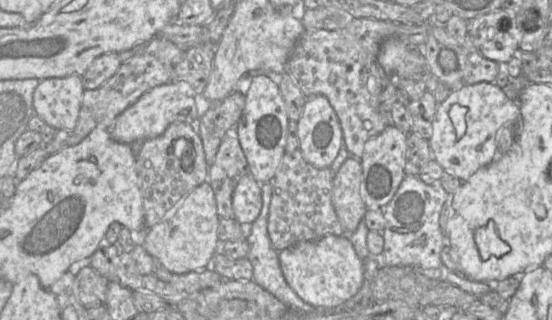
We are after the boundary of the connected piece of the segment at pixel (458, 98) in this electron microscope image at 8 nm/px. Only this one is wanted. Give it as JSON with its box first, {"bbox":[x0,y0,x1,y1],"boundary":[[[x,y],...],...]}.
{"bbox":[428,83,520,182],"boundary":[[[494,83],[464,84],[452,90],[447,99],[437,106],[433,133],[428,140],[433,159],[462,182],[467,181],[496,157],[497,132],[507,123],[518,123],[520,116],[518,102],[509,99]]]}

